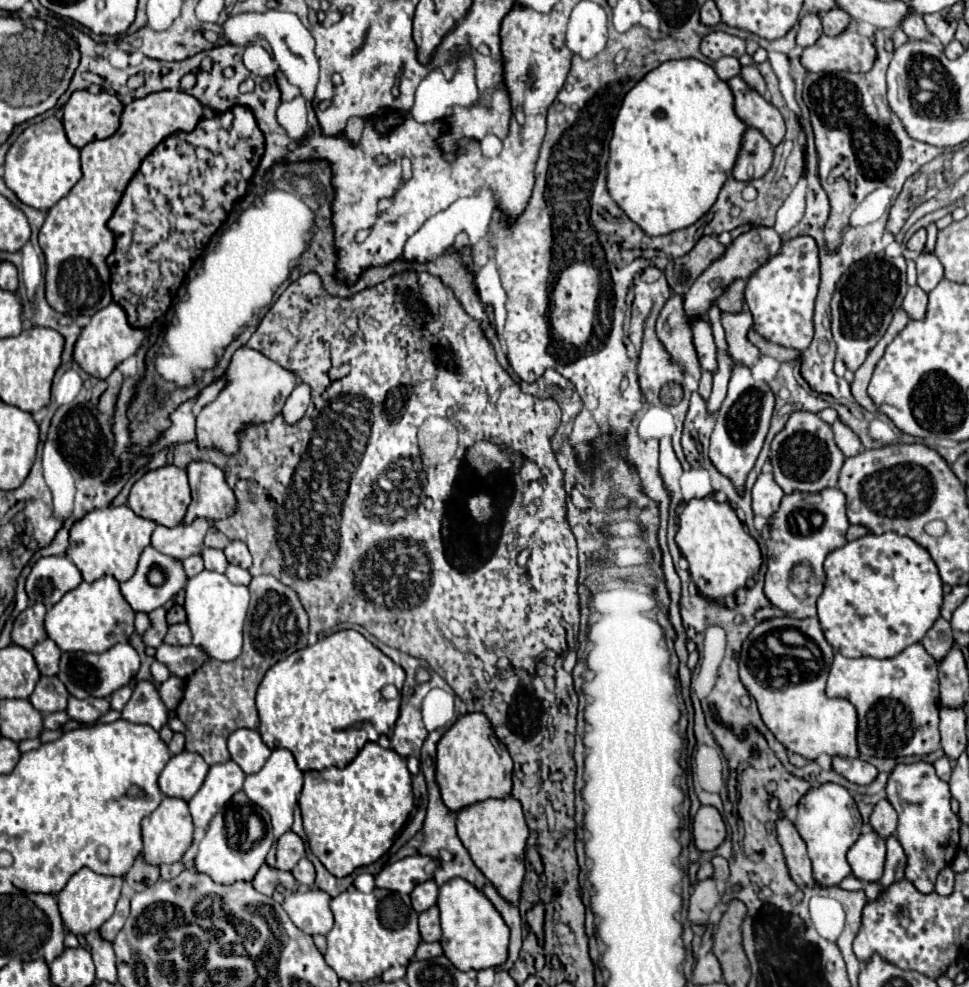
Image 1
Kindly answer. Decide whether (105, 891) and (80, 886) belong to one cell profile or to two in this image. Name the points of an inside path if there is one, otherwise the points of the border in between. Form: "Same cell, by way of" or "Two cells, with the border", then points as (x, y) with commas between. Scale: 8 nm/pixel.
Same cell, by way of (93, 887)

